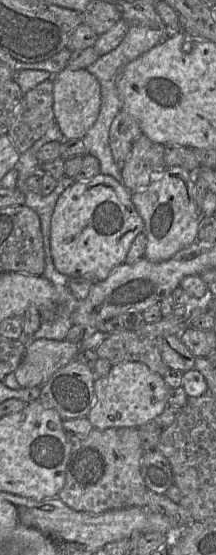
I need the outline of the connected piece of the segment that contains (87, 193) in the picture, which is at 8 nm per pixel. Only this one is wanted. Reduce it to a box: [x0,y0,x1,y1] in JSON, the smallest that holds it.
[50,173,144,283]

